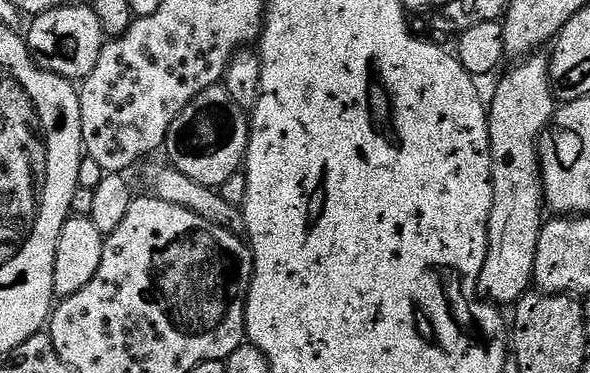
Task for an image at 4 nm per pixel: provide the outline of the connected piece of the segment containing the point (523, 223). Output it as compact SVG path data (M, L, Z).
M536 53L522 61L514 64L515 68L500 81L495 87L495 96L489 99L489 110L487 113L487 124L489 125L489 137L491 138L491 180L493 181L493 213L489 217L489 249L487 250L487 260L481 269L479 278L479 294L488 303L496 305L514 305L532 290L535 278L535 262L537 261L537 243L541 237L541 229L545 222L545 200L543 197L543 169L539 162L539 140L542 139L544 131L551 125L557 110L557 100L551 89L551 64L546 58L542 59L542 54Z

